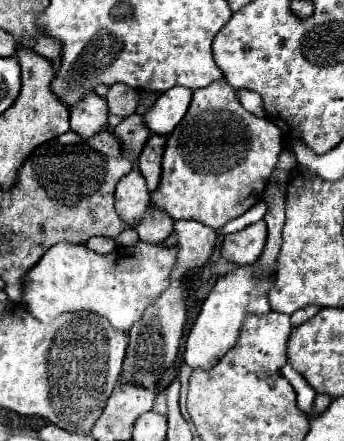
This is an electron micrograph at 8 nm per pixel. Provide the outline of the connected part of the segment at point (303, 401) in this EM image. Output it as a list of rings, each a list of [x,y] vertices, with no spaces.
[[[290,362],[284,366],[284,376],[286,376],[286,380],[292,384],[292,388],[294,388],[294,392],[296,392],[298,408],[300,408],[304,414],[308,414],[308,412],[312,410],[312,402],[314,402],[316,392],[312,390],[312,386],[310,386],[300,374],[296,374],[296,370],[290,366]]]

